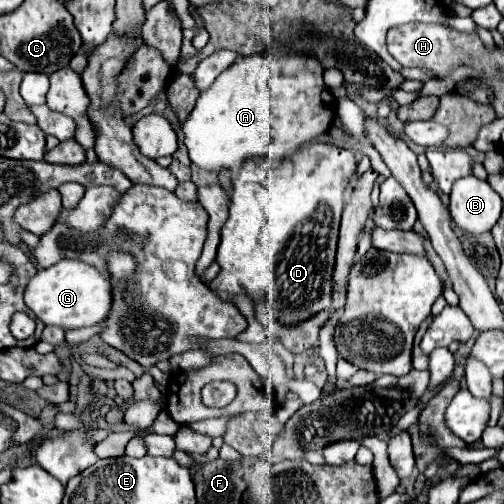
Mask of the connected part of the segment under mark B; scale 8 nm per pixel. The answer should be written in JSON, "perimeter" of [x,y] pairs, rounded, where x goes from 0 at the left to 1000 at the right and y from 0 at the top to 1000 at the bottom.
{"perimeter":[[[940,347],[917,351],[897,367],[897,403],[893,423],[901,442],[933,462],[952,466],[980,450],[996,419],[992,387]]]}

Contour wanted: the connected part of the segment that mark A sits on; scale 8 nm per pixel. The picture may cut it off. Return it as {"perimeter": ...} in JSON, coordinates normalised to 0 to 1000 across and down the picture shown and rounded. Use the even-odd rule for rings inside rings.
{"perimeter":[[[552,89],[524,109],[472,117],[452,141],[444,141],[444,149],[437,149],[437,157],[429,157],[421,177],[413,177],[405,188],[393,192],[385,220],[361,248],[365,288],[373,292],[377,319],[389,331],[417,343],[433,343],[444,335],[472,339],[480,323],[492,315],[536,312],[556,319],[567,308],[579,308],[583,300],[591,300],[599,288],[651,264],[667,228],[667,196],[643,169],[639,141],[643,137],[635,133],[635,125],[627,125],[623,113],[603,117],[587,105],[563,109],[563,101]]]}

